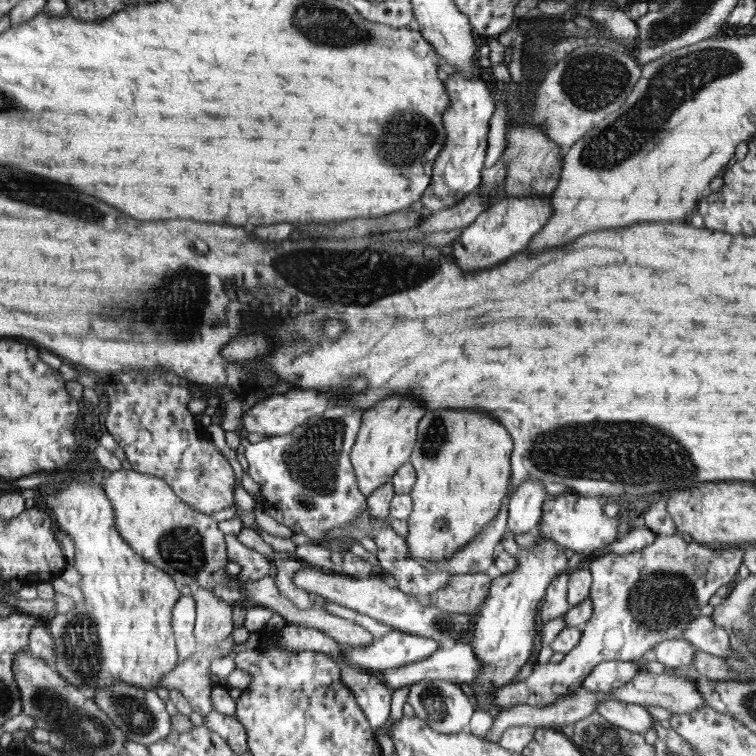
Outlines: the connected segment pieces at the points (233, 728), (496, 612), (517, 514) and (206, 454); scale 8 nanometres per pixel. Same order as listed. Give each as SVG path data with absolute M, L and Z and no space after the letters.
M212 711L206 717L206 725L212 732L216 732L234 750L241 755L249 752L247 744L247 731L235 715L224 716L218 711Z
M540 536L536 546L532 550L518 548L518 568L510 574L501 574L492 580L488 596L482 604L480 616L475 618L473 631L468 641L480 658L482 671L476 677L474 685L474 698L476 706L482 712L492 712L500 709L494 703L492 690L498 690L514 680L514 676L520 672L520 668L532 658L536 652L536 640L538 638L538 622L536 612L540 606L540 600L545 598L544 592L549 588L550 582L560 573L568 570L568 562L564 558L564 548L558 546L552 540L542 539Z
M528 478L508 500L507 528L516 537L526 534L541 520L542 505L549 498L542 480Z
M112 374L104 380L103 387L108 391L110 405L103 406L108 410L105 418L107 432L113 435L122 446L131 468L165 479L177 495L202 514L214 514L222 508L228 508L234 500L232 488L236 476L224 458L222 452L214 450L214 442L204 428L198 428L192 413L188 412L188 402L192 400L192 388L182 378L174 378L174 374Z

